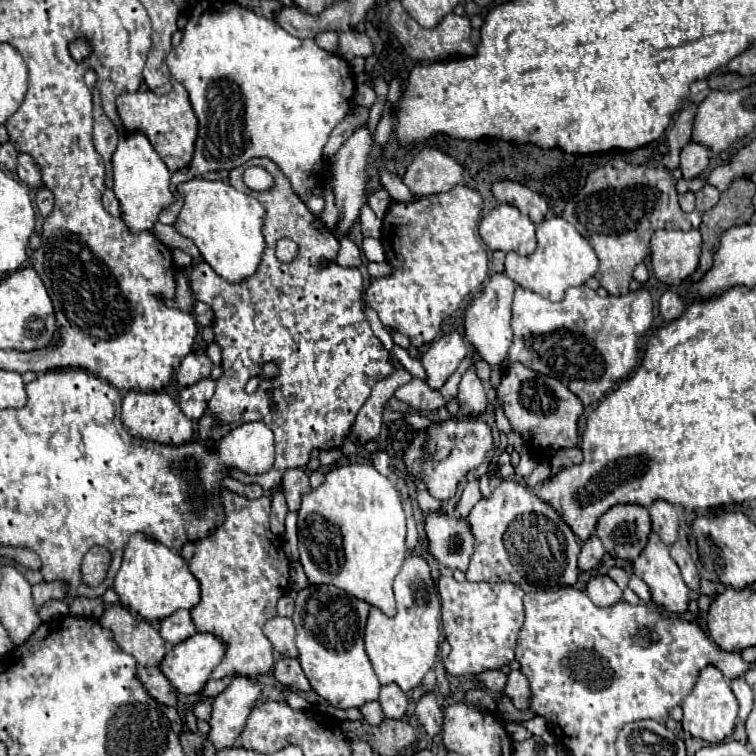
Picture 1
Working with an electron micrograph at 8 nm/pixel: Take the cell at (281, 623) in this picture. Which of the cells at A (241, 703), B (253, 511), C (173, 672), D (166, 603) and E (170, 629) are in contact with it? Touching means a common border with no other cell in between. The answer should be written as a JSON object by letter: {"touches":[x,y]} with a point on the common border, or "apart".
{"A":"apart","B":{"touches":[265,634]},"C":"apart","D":"apart","E":"apart"}

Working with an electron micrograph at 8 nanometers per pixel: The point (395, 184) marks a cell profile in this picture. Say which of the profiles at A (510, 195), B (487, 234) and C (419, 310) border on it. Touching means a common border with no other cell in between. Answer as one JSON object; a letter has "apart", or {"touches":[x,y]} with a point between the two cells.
{"A":"apart","B":"apart","C":{"touches":[402,201]}}

